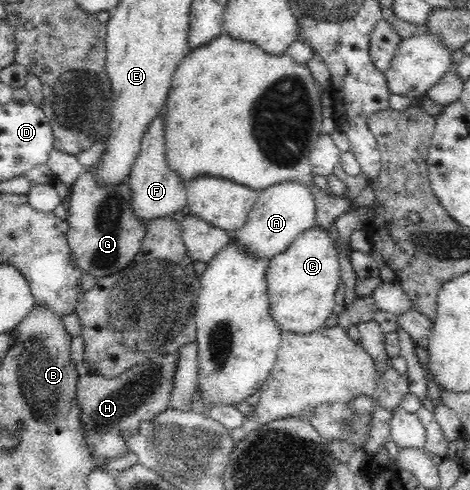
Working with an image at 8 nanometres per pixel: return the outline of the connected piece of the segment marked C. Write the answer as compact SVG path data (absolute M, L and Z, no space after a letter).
M319 225L304 230L283 252L270 258L267 268L269 301L281 331L311 334L333 317L341 266L334 239Z

